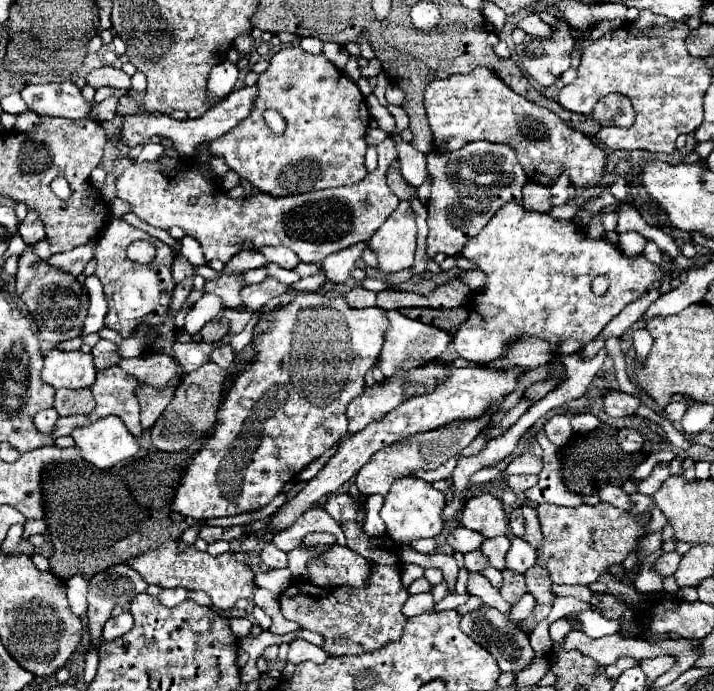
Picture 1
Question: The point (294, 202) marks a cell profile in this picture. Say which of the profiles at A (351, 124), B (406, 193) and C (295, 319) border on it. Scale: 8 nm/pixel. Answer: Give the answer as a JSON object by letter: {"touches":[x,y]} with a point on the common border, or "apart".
{"A":{"touches":[308,191]},"B":{"touches":[387,182]},"C":"apart"}

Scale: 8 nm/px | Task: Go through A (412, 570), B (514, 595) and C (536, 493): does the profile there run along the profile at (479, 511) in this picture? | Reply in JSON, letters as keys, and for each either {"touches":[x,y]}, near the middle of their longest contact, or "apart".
{"A":"apart","B":"apart","C":"apart"}

